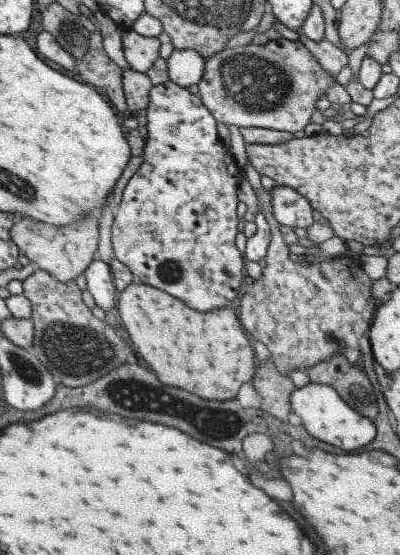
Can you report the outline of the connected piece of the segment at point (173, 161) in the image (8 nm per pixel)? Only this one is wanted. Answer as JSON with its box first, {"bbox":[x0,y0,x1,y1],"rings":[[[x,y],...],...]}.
{"bbox":[111,80,244,311],"rings":[[[168,80],[160,85],[151,86],[148,97],[148,105],[145,109],[145,128],[147,130],[143,147],[144,160],[126,182],[122,190],[120,203],[118,203],[118,210],[113,216],[111,225],[113,257],[129,268],[134,280],[138,283],[165,291],[168,295],[184,301],[188,307],[192,307],[196,311],[212,311],[212,309],[224,307],[232,299],[236,299],[236,295],[240,291],[240,283],[244,281],[244,257],[234,246],[234,237],[236,237],[236,233],[239,233],[236,228],[236,203],[238,203],[237,188],[240,182],[241,169],[234,163],[229,150],[219,142],[216,134],[216,123],[197,95],[190,93],[187,88],[180,87]]]}

